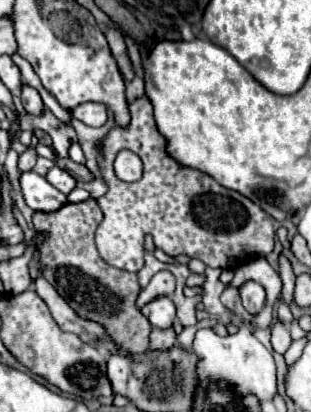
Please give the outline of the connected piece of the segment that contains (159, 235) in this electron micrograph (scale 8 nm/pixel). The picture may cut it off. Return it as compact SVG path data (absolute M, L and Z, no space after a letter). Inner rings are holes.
M148 96L136 98L130 104L132 122L128 128L112 128L100 144L98 168L108 192L98 198L104 220L96 230L96 248L100 258L129 272L144 266L144 237L152 234L156 248L176 258L186 254L202 260L210 268L236 268L250 258L266 256L274 250L272 218L246 196L220 186L212 176L182 166L166 150L166 138L154 122L154 108ZM120 150L132 150L144 164L144 174L138 182L122 182L114 174L114 158Z

